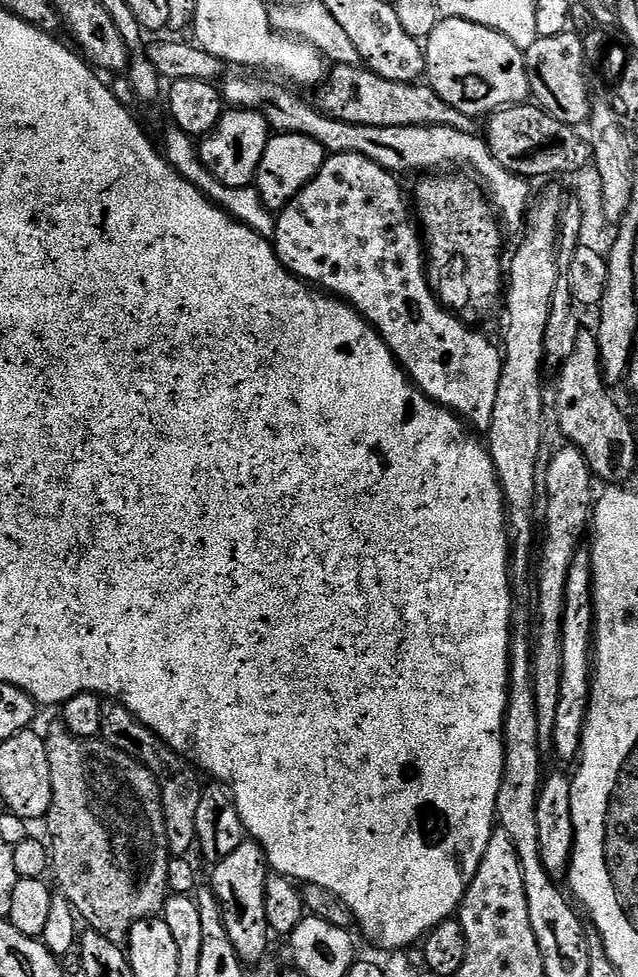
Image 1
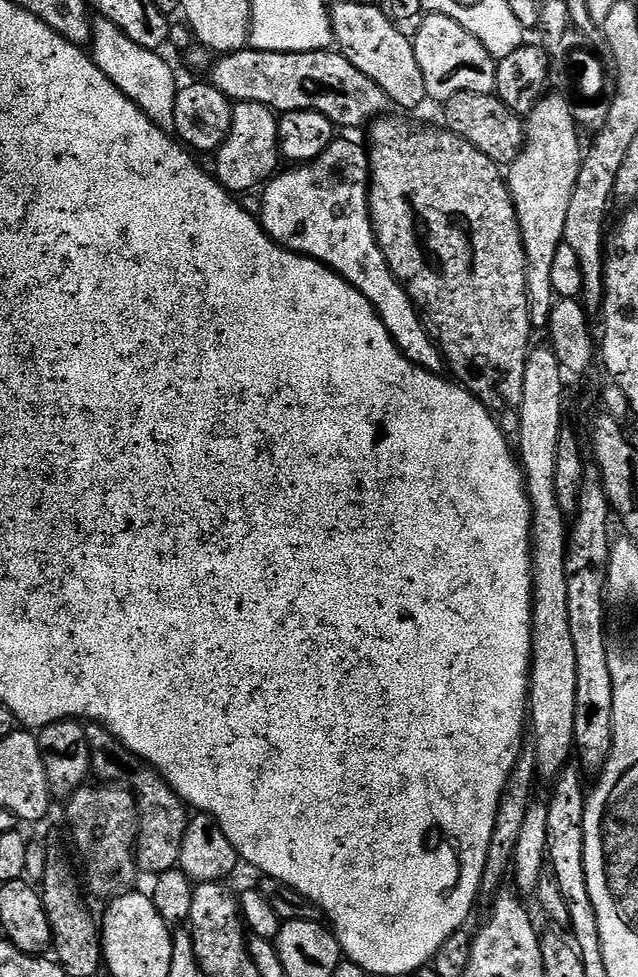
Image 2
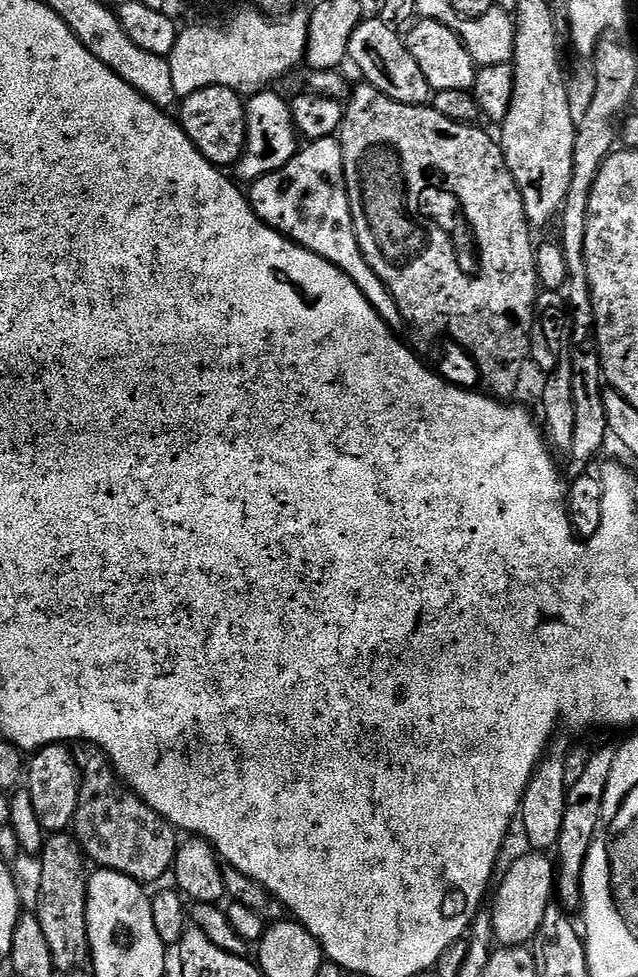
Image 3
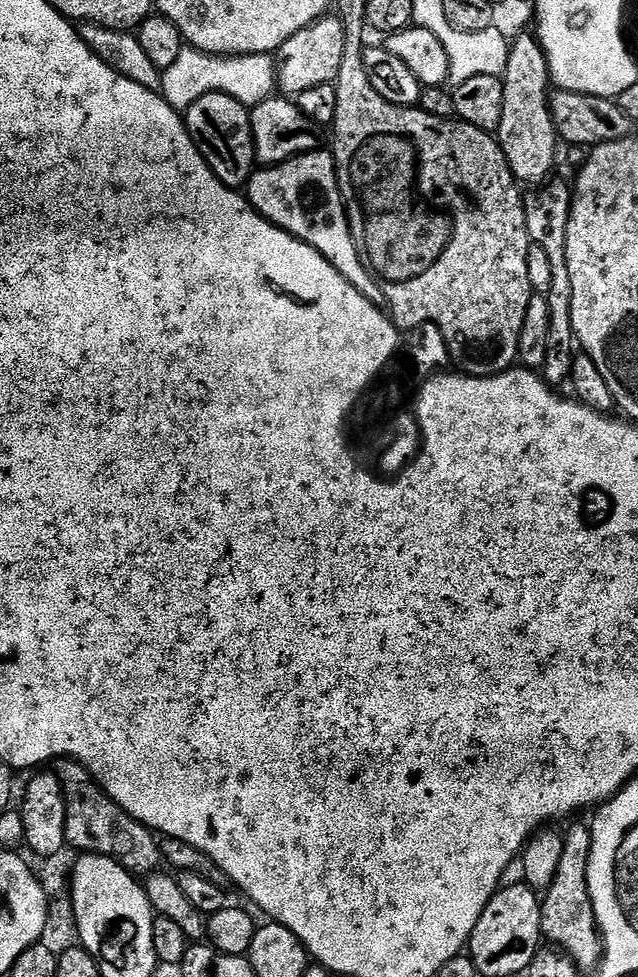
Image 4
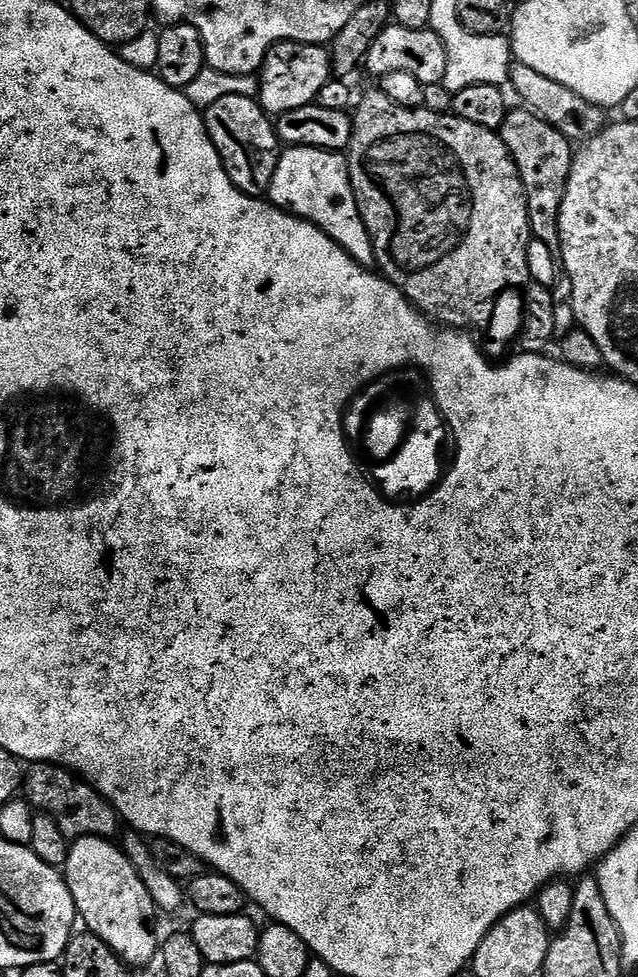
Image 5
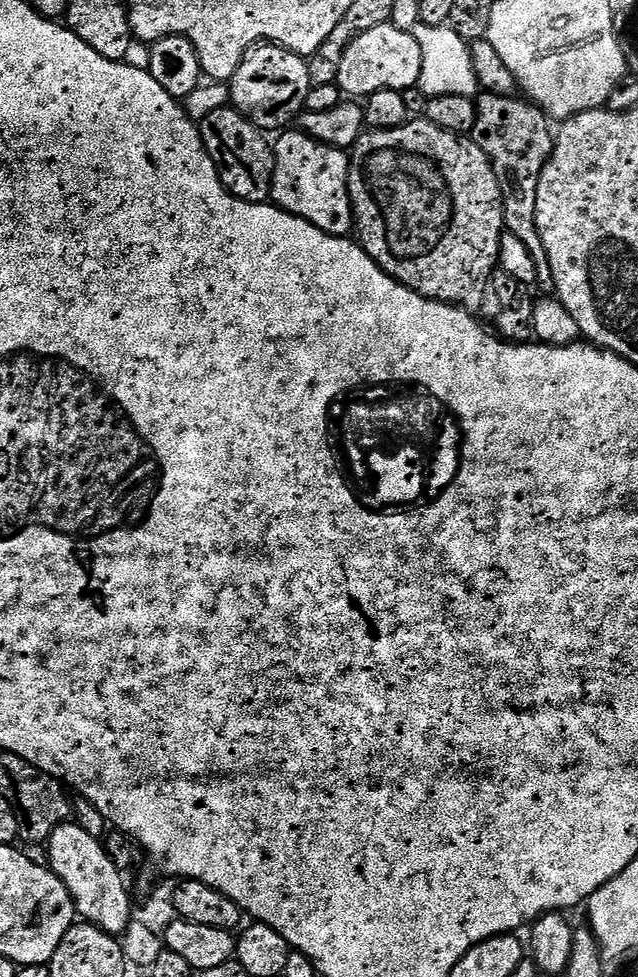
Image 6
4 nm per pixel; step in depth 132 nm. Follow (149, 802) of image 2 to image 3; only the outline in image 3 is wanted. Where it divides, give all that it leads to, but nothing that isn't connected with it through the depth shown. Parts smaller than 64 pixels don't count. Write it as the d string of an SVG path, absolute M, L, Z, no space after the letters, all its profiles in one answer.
M77 743L74 752L80 775L80 797L70 828L83 855L101 869L121 872L145 886L151 886L164 875L167 877L176 860L177 829L118 779L97 744Z

